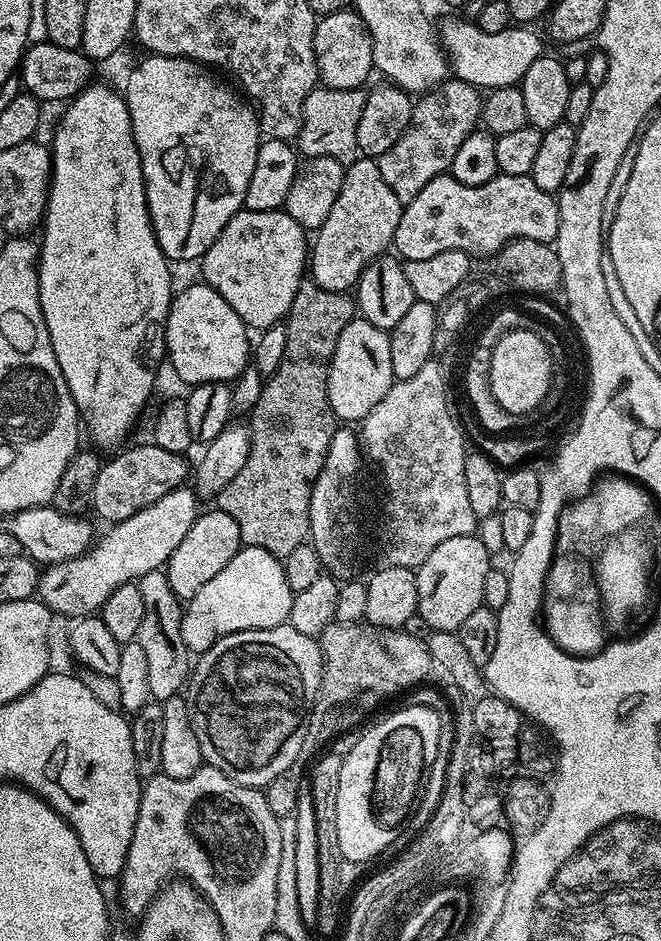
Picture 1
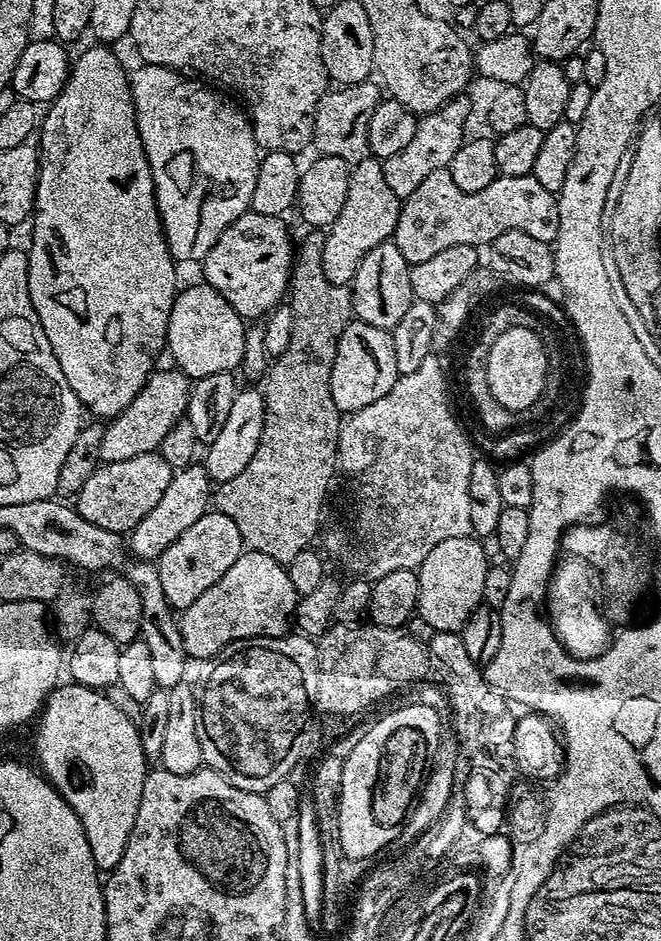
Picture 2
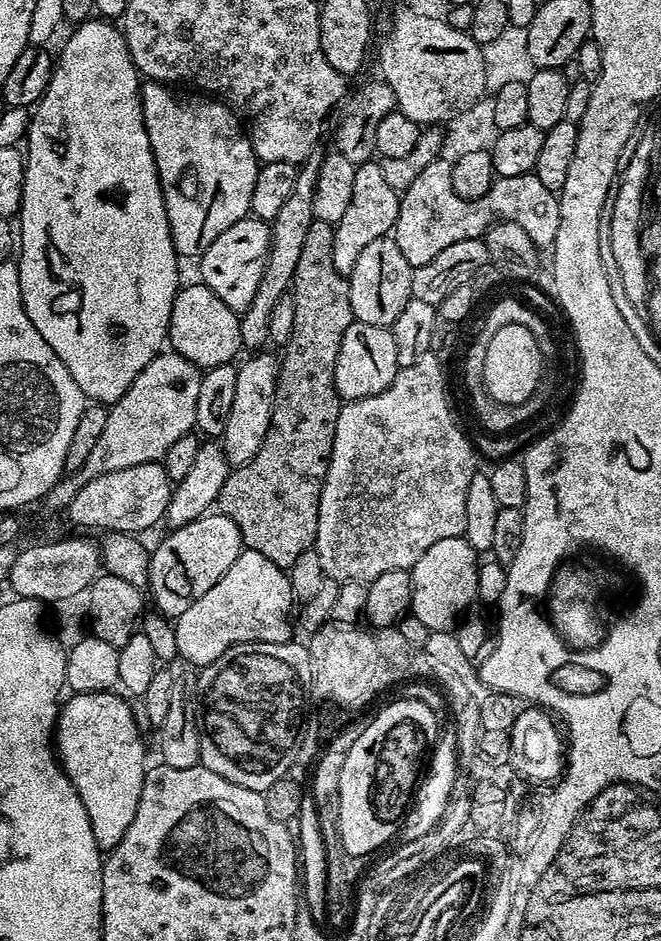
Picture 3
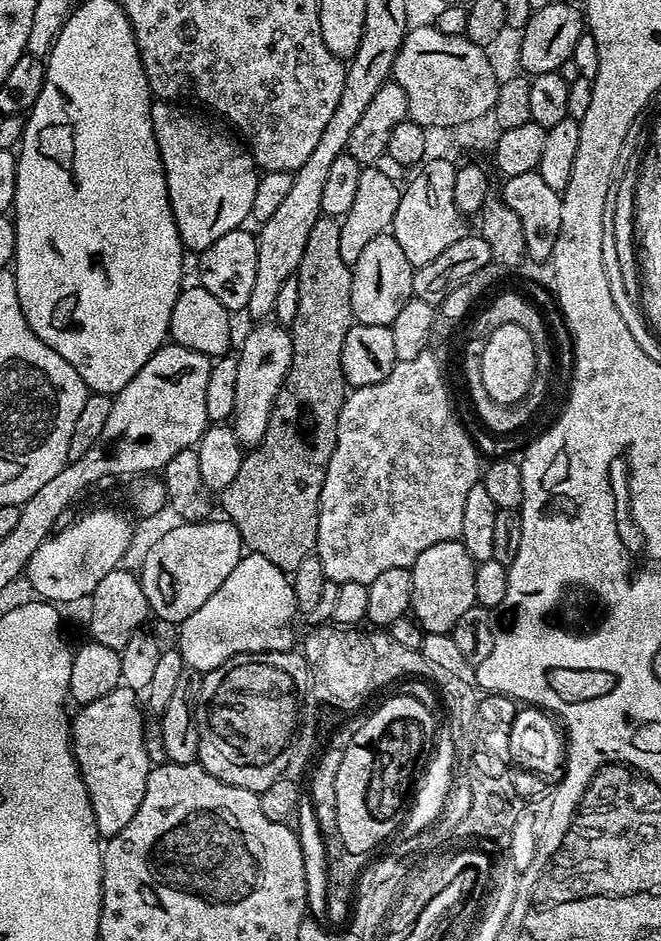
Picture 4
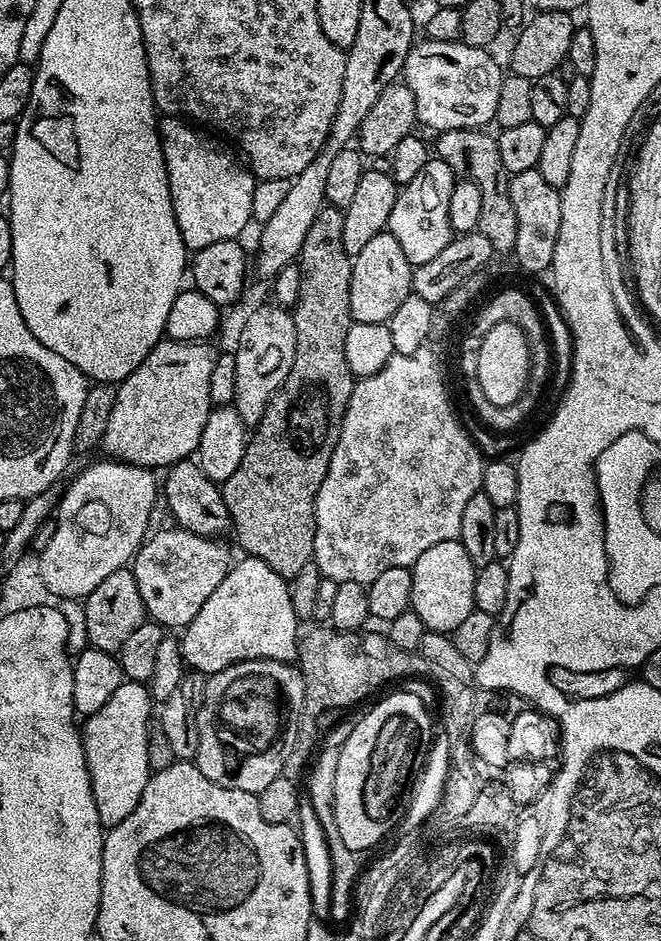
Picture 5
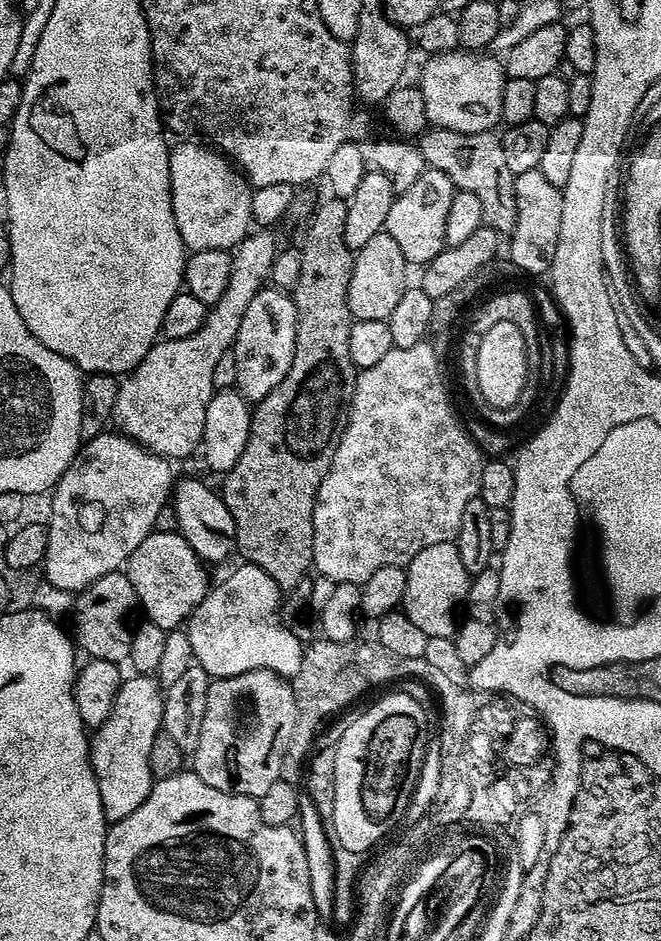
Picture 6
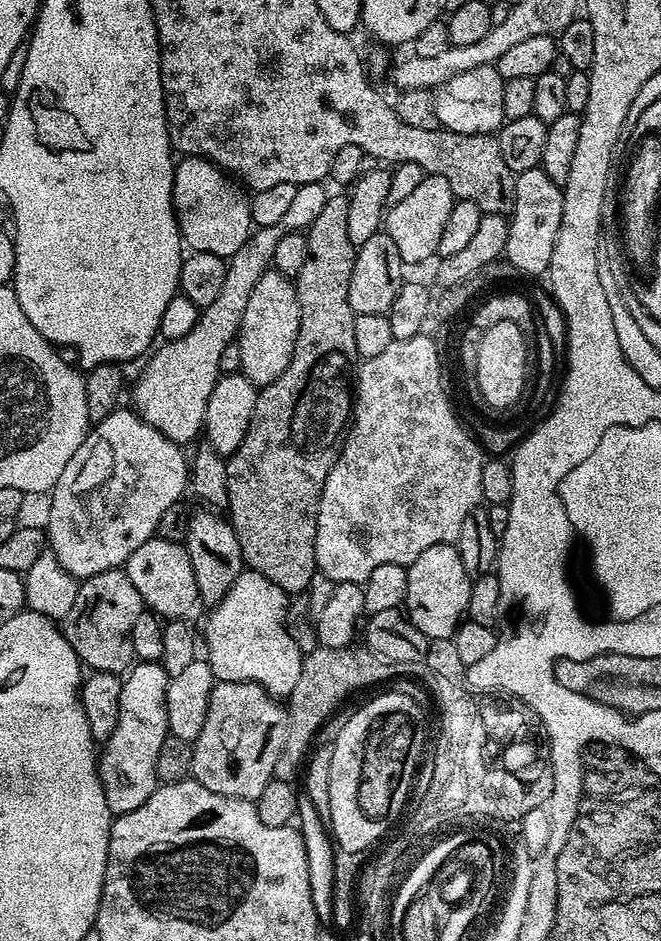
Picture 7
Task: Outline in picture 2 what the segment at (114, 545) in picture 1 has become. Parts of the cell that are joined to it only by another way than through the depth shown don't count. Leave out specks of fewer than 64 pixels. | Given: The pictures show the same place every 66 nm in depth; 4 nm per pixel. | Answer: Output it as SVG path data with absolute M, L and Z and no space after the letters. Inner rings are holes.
M193 462L186 468L173 471L170 486L166 486L166 494L162 494L162 502L158 502L158 506L154 506L154 510L150 510L150 514L146 514L146 518L142 518L142 522L138 522L127 537L131 555L141 560L155 561L166 546L174 542L174 538L186 534L186 530L190 530L190 526L194 526L194 522L198 522L198 518L202 518L209 508L210 481L203 463Z

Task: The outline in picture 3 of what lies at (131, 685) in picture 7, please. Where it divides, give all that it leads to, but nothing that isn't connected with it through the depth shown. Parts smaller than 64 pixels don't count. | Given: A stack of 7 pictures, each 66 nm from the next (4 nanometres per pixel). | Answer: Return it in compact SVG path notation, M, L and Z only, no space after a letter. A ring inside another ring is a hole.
M109 690L69 695L69 700L65 699L59 709L54 729L54 747L60 766L68 775L74 790L78 790L82 806L86 806L86 814L90 814L90 830L94 830L94 838L102 850L111 850L118 846L118 842L122 842L122 834L130 830L130 822L134 822L134 814L138 814L138 802L142 798L146 771L145 737L135 725L129 701L123 695L120 697L115 696L116 694L115 691Z

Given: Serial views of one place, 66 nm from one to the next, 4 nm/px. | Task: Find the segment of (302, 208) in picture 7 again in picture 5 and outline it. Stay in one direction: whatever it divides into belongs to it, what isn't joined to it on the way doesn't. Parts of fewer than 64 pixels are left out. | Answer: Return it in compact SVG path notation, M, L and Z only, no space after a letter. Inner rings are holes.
M165 338L150 350L148 357L116 388L114 410L110 410L110 422L106 422L102 441L105 457L121 460L124 464L137 464L139 468L164 470L179 460L189 459L199 449L206 418L214 407L210 398L210 374L214 371L218 352L210 345Z

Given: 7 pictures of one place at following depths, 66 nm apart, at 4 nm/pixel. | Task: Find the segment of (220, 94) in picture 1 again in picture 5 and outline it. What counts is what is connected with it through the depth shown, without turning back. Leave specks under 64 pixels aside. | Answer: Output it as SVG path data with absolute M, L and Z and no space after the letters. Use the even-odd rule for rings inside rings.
M179 115L164 116L159 121L160 145L166 162L166 174L170 182L170 194L176 221L182 234L184 247L199 250L206 246L214 246L214 242L235 240L247 224L252 220L250 202L254 202L254 186L257 179L239 159L235 160L228 152L223 152L208 136L199 136L191 123L185 122Z

